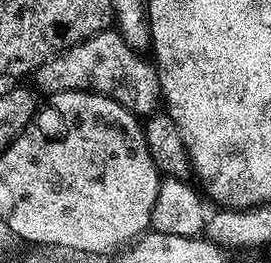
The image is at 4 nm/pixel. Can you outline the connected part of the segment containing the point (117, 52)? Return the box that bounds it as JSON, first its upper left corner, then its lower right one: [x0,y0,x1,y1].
[35,30,161,118]

